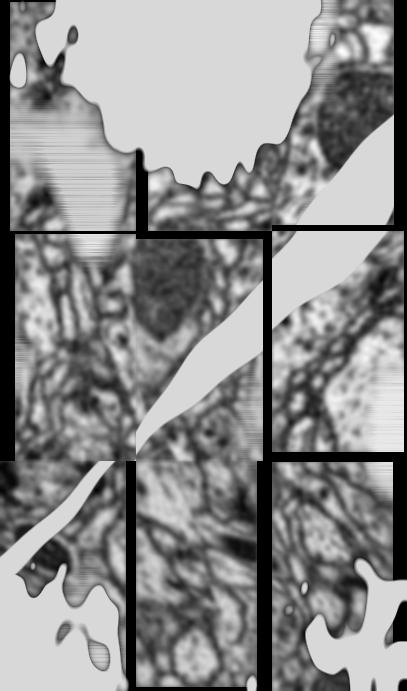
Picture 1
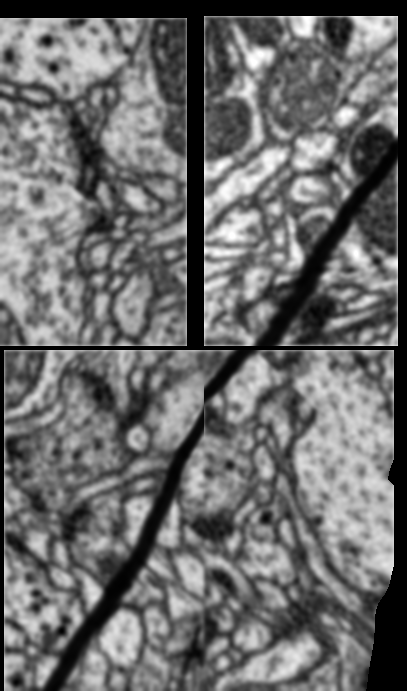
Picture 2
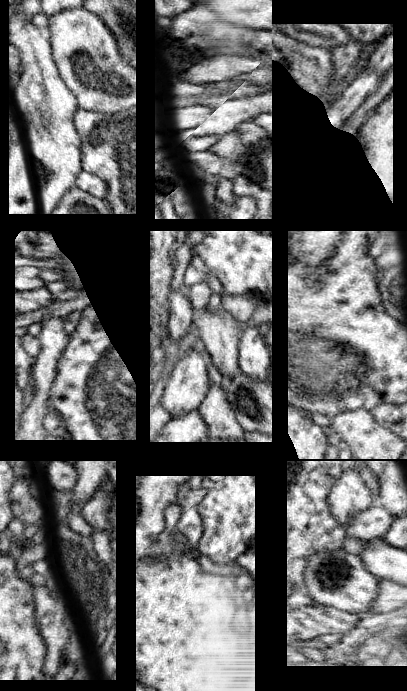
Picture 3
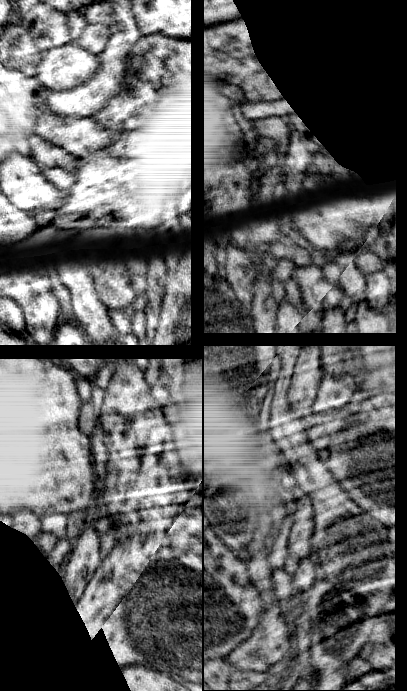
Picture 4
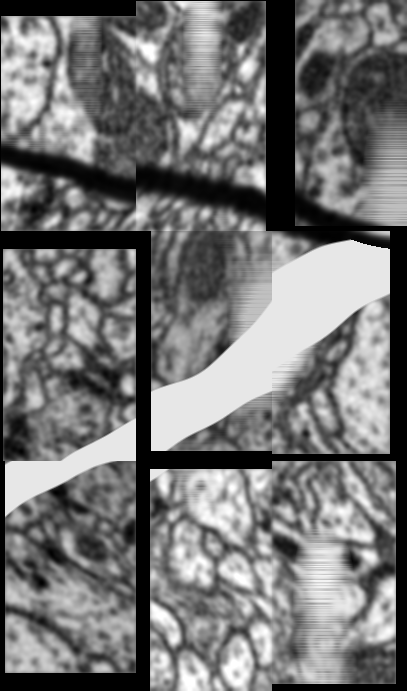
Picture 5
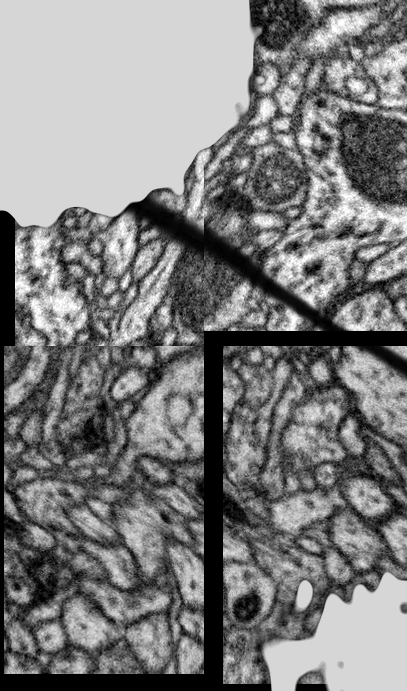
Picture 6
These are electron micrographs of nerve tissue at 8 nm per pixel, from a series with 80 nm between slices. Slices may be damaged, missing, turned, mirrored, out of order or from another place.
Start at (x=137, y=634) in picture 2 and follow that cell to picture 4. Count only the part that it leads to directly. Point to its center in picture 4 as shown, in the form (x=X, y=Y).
(x=18, y=177)

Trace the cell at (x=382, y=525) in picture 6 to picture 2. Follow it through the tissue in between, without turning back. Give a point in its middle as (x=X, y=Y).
(x=296, y=651)

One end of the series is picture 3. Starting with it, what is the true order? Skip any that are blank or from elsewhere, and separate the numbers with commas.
3, 6, 4, 1, 5, 2

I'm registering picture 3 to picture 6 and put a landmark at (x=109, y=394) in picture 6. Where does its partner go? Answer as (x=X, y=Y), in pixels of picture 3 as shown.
(x=252, y=200)

